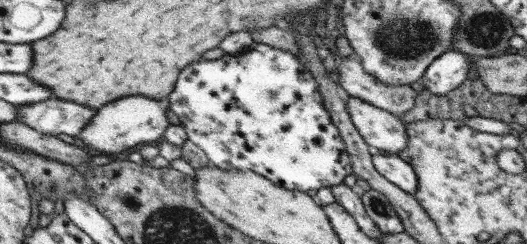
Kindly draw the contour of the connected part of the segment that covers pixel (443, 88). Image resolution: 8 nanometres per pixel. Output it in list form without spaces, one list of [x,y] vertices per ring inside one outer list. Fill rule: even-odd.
[[[450,50],[439,55],[424,72],[420,81],[434,95],[453,92],[472,76],[470,55]]]

